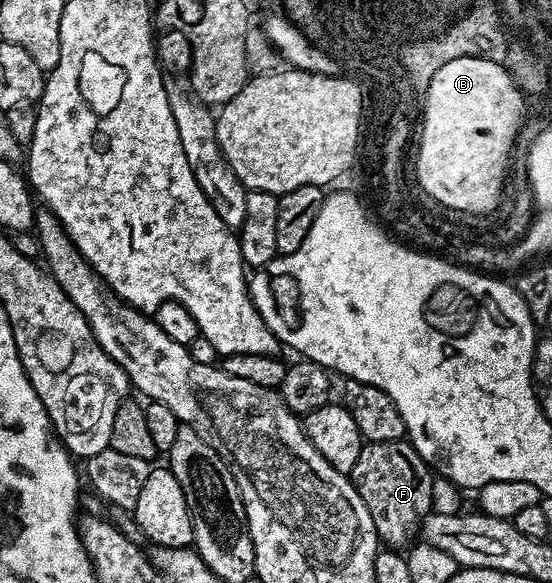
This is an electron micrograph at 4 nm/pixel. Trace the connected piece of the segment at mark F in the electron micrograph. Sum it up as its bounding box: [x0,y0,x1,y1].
[350,442,433,549]

